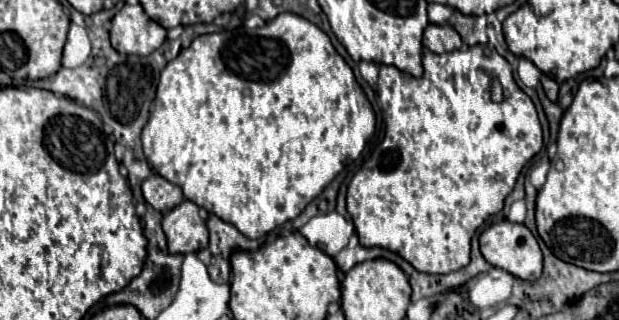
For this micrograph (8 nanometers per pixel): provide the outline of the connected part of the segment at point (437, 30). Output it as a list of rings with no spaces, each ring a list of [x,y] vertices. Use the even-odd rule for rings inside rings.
[[[428,25],[424,29],[422,43],[424,50],[428,49],[438,53],[446,53],[460,47],[460,35],[450,25]]]

